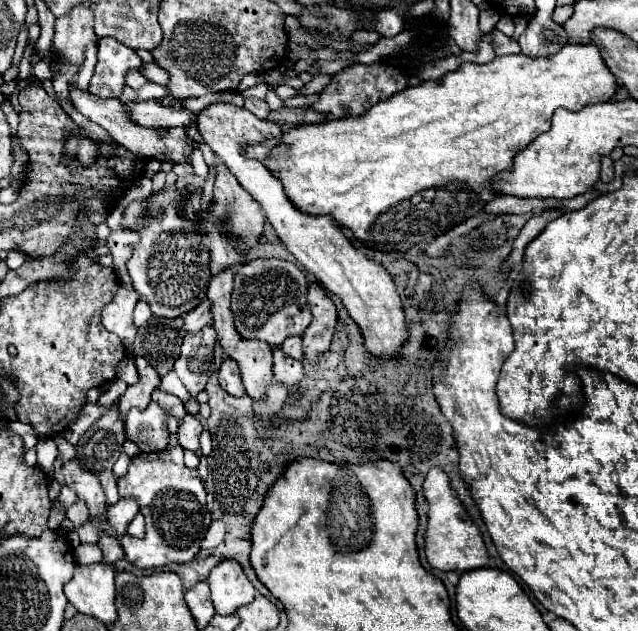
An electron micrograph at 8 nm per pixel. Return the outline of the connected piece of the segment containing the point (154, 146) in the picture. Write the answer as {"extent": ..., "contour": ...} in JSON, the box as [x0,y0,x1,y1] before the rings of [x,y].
{"extent":[70,87,196,163],"contour":[[[70,87],[70,99],[72,105],[90,121],[102,125],[116,143],[120,143],[124,149],[140,155],[140,157],[148,157],[148,159],[158,159],[158,161],[170,161],[170,163],[184,163],[192,151],[196,149],[194,139],[186,133],[184,127],[174,127],[174,129],[158,129],[158,127],[144,127],[132,121],[132,117],[128,115],[126,105],[120,99],[98,99],[94,95],[90,95],[88,91],[80,91],[76,87]]]}

